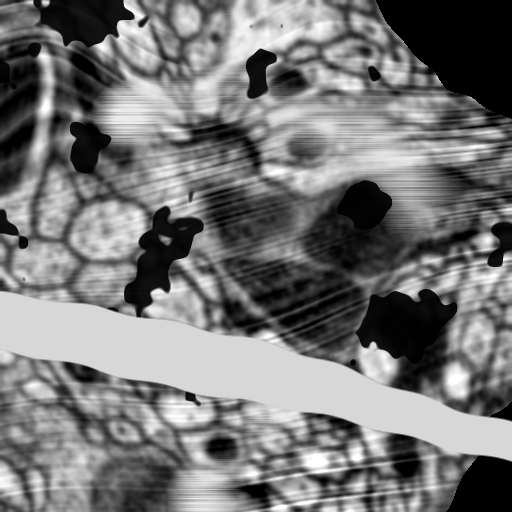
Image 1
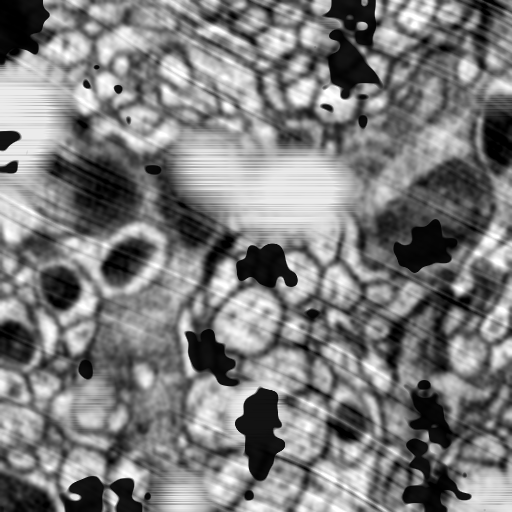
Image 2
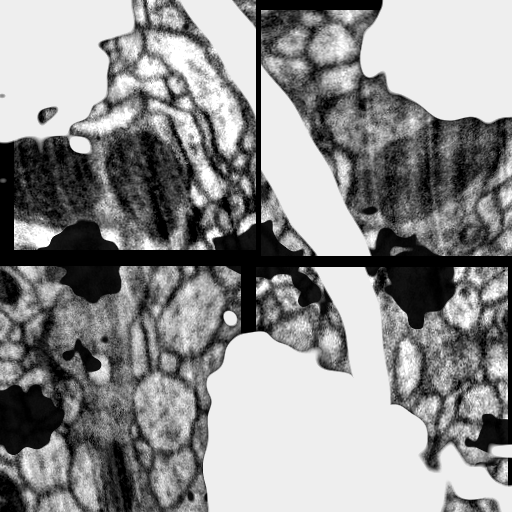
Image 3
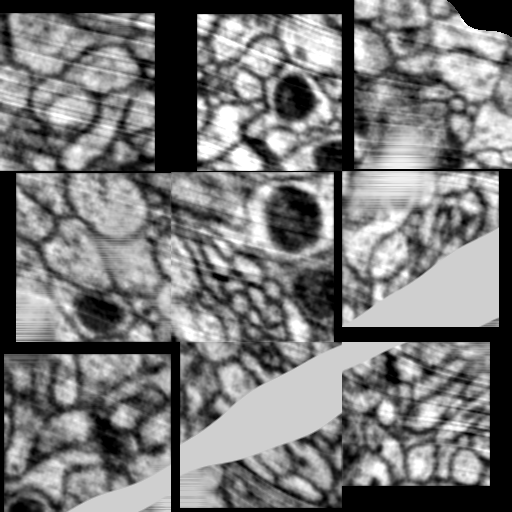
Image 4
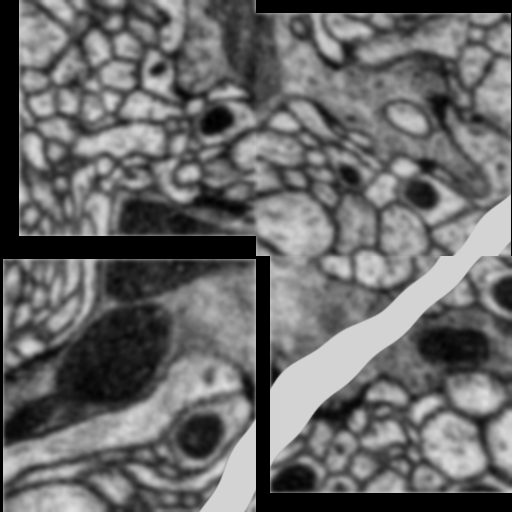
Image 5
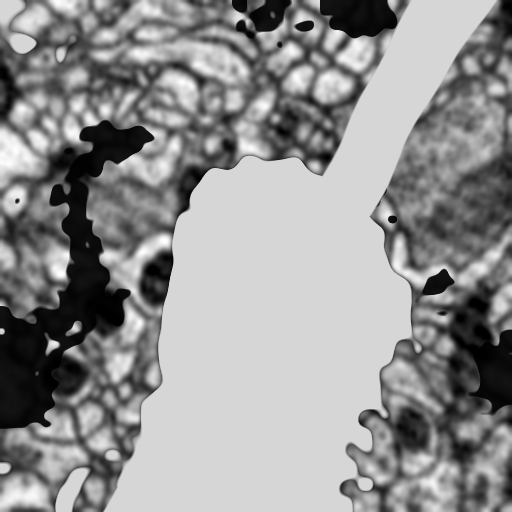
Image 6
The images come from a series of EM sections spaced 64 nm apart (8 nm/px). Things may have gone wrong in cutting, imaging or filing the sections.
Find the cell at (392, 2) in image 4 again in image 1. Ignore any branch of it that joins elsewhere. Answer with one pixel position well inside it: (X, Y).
(367, 27)

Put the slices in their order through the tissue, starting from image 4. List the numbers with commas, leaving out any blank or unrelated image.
4, 6, 2, 3, 5, 1

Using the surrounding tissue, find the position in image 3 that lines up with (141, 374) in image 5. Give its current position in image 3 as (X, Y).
(40, 209)

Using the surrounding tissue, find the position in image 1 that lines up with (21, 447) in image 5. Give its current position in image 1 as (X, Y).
(449, 161)

